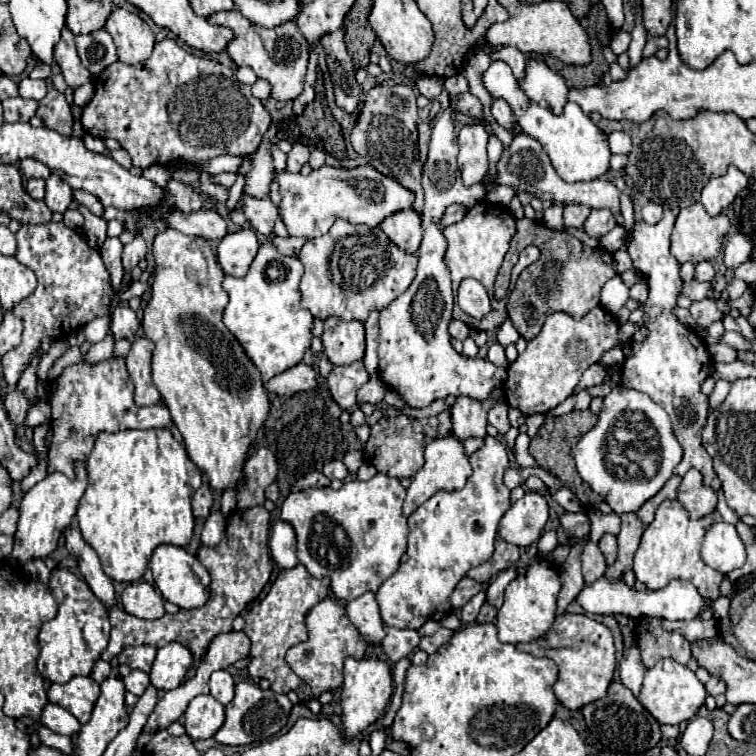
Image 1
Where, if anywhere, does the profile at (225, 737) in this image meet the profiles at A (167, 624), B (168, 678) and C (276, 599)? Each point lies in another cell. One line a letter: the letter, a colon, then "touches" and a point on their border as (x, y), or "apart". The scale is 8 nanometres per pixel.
A: apart
B: apart
C: touches (277, 691)

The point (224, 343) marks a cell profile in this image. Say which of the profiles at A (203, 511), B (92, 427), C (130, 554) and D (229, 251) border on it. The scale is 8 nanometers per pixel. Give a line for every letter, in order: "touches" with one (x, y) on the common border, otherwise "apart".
A: touches (208, 484)
B: touches (168, 411)
C: touches (193, 463)
D: touches (220, 264)

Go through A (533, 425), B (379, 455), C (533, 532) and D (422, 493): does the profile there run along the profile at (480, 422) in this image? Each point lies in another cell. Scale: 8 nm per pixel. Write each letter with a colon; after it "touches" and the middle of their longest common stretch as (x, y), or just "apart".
A: apart
B: touches (451, 420)
C: apart
D: touches (456, 437)

